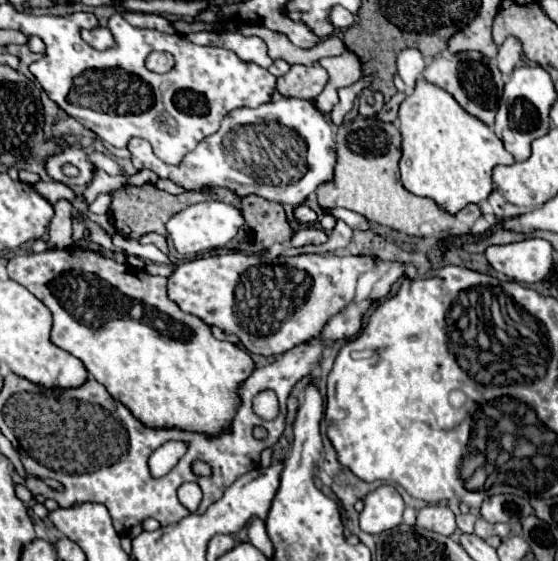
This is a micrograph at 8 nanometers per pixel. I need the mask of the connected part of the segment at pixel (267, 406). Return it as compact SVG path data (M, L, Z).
M272 390L260 392L253 399L253 410L259 417L272 420L279 414L279 405L276 394Z

